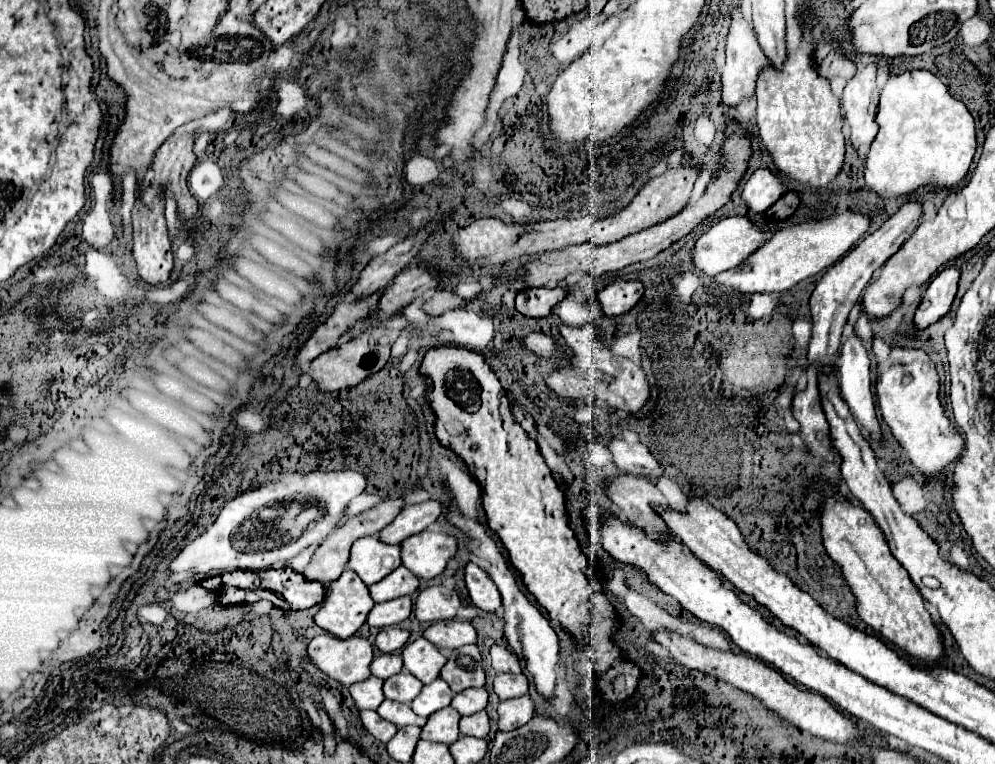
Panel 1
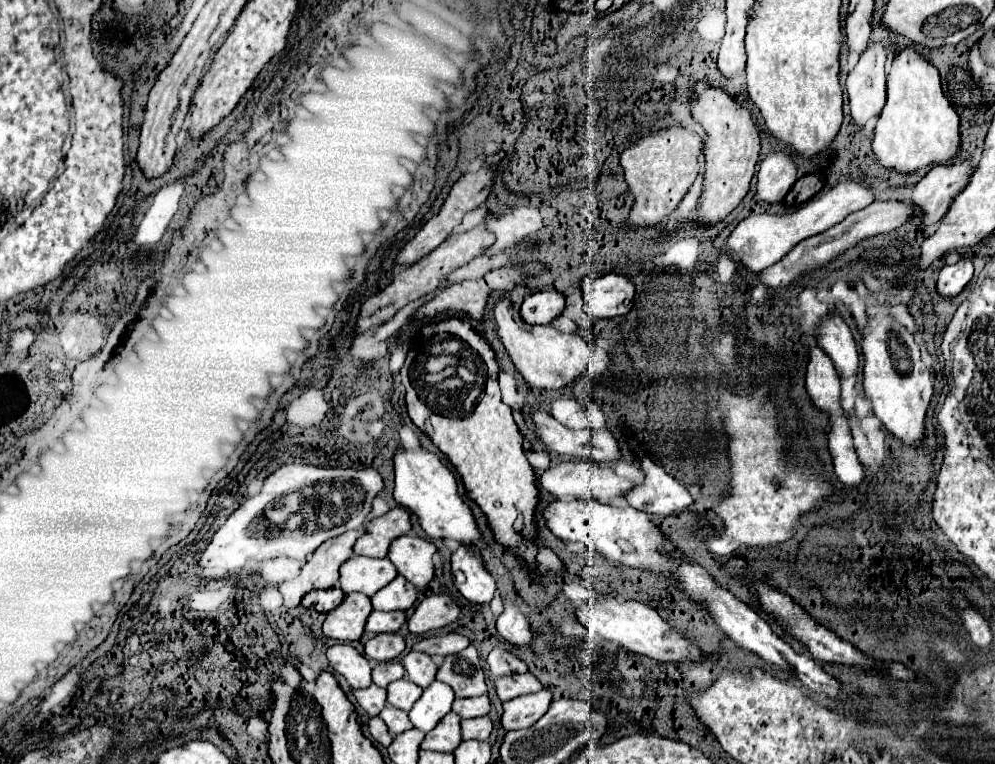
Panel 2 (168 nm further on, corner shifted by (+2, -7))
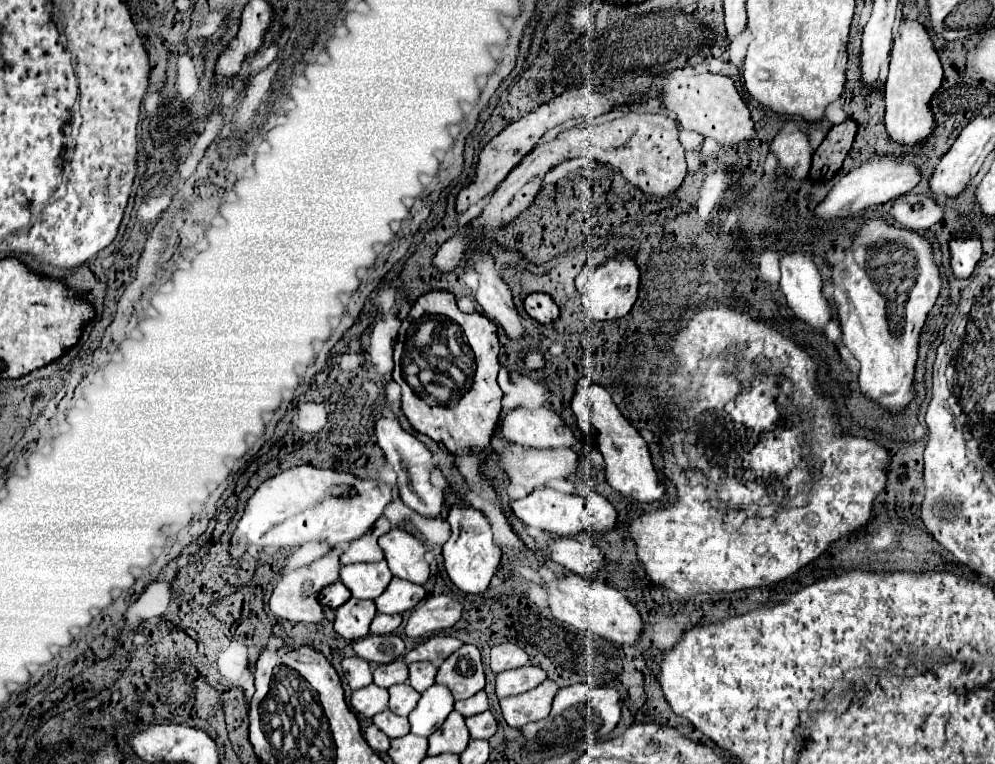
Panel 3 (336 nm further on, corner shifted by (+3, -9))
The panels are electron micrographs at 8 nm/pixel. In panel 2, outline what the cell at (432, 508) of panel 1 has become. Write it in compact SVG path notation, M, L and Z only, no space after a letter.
M395 507L389 513L371 519L363 531L365 533L353 545L353 553L363 557L387 557L389 541L411 531L409 513L403 507Z

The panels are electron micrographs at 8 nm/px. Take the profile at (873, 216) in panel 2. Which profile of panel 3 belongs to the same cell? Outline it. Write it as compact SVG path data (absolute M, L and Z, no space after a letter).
M902 195L892 203L892 219L902 229L922 233L942 219L942 207L930 195Z

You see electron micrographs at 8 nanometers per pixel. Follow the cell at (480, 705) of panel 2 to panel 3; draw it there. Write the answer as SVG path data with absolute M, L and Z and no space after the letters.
M478 691L476 695L472 695L472 697L466 699L466 701L456 701L456 703L454 703L454 709L456 709L460 715L464 715L464 717L478 715L478 713L482 713L482 711L488 709L488 697L486 697L484 691Z

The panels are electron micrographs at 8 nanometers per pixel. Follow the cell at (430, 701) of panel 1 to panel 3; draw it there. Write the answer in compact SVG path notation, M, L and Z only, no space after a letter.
M432 685L426 689L416 705L416 709L408 715L410 731L414 735L430 737L454 709L454 697L448 687Z

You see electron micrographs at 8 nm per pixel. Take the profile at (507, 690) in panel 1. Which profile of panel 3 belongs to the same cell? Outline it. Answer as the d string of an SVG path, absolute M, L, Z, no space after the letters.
M524 665L520 669L510 669L496 675L496 695L498 699L520 695L526 691L532 691L546 679L546 673L540 667Z

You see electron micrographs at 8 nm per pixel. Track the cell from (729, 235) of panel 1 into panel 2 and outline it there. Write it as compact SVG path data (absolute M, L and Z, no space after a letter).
M843 181L835 185L831 191L827 191L825 195L813 197L809 199L809 203L799 205L793 213L787 213L787 215L761 213L761 215L747 217L735 227L735 231L727 239L727 245L731 247L731 253L747 267L747 271L757 273L781 261L803 239L827 231L829 227L841 223L849 213L863 209L871 205L873 201L875 201L875 193L871 191L871 187L867 187L861 181Z

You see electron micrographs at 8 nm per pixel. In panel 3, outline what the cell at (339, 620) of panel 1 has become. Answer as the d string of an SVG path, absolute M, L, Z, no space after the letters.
M352 597L342 607L336 609L334 631L350 641L362 639L368 635L374 615L376 615L374 601L362 601Z

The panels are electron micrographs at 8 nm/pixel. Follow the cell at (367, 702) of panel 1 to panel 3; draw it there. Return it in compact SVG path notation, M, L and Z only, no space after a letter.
M370 683L368 687L352 693L352 707L364 717L372 717L378 711L388 709L388 691Z

